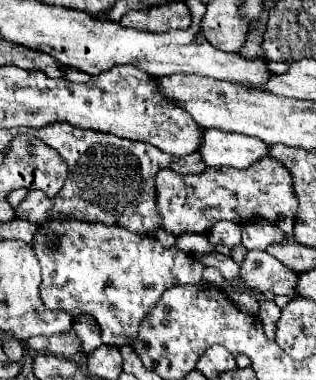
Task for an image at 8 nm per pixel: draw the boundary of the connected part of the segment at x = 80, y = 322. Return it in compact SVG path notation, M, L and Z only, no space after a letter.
M78 316L74 320L74 332L76 332L76 336L78 336L80 344L82 344L80 346L80 354L88 356L102 344L100 328L94 322L94 318L90 318L90 316Z

